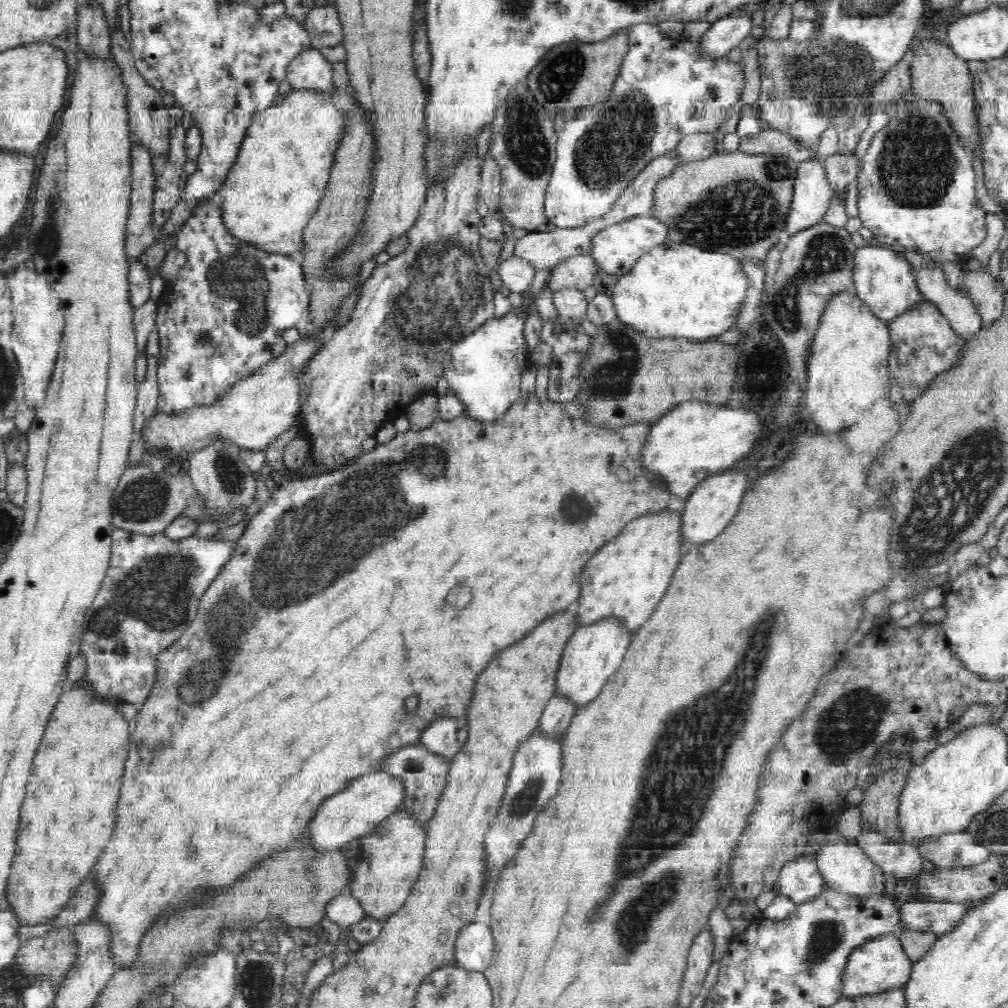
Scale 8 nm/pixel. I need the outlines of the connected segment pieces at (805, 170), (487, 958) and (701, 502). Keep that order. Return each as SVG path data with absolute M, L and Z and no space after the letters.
M811 158L799 163L796 180L793 182L792 204L784 229L784 239L823 223L822 218L834 198L834 189L830 188L822 158Z
M474 922L466 925L455 942L455 963L458 967L484 973L494 954L494 936L490 926Z
M740 470L711 474L690 494L682 511L682 546L685 551L694 545L707 543L716 538L736 516L748 490L748 475Z

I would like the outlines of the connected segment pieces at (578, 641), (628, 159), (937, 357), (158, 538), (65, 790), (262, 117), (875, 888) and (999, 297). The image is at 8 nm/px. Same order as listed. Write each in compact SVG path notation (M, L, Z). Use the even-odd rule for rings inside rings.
M602 620L579 626L562 652L560 666L556 672L554 694L569 698L577 708L592 703L610 676L620 668L632 638L632 633L618 620Z
M633 25L625 32L629 45L612 93L606 101L594 106L599 119L586 124L590 118L584 118L580 124L570 114L558 133L557 157L544 201L547 219L557 228L584 227L606 214L640 170L644 170L654 158L673 152L679 142L690 134L715 132L722 128L732 112L732 106L740 102L746 78L742 62L732 62L728 55L708 57L697 42L676 42L662 34L657 25Z
M930 302L913 306L888 322L891 350L888 354L890 389L903 394L903 400L914 402L922 396L930 382L947 373L963 357L966 340L956 334L940 309Z
M114 528L109 568L93 603L87 608L78 652L87 662L83 682L90 682L93 692L134 705L145 702L158 678L156 657L188 630L196 618L202 595L233 558L238 534L239 531L231 533L228 541L222 535L216 539L205 533L173 541L163 532L144 535ZM117 644L124 645L122 654L116 652Z
M83 684L77 687L68 687L57 701L54 711L49 716L42 742L40 742L40 746L37 748L33 758L31 775L27 782L28 786L26 786L28 796L24 796L20 808L20 828L17 830L18 844L16 844L16 852L14 852L14 858L12 859L5 891L6 901L8 901L13 913L16 914L17 920L20 924L26 925L44 925L58 917L68 902L72 901L75 888L80 886L82 880L92 872L92 866L96 864L96 860L104 852L104 846L110 842L112 832L114 832L114 824L116 824L116 808L118 800L120 800L120 786L128 758L128 744L130 744L130 722L124 719L124 716L122 713L119 713L116 706L94 700L93 693L87 692Z
M310 88L296 89L278 97L272 106L255 113L243 144L240 145L236 162L231 166L227 180L216 192L222 197L224 227L228 228L232 236L278 254L300 252L304 246L304 230L319 208L339 142L346 133L346 111L338 110L332 98L328 92Z
M839 832L829 833L816 854L812 855L820 870L827 888L843 891L845 894L856 894L863 898L868 894L883 894L885 872L862 850L850 843Z
M987 270L965 271L960 286L982 317L982 326L992 324L1003 313L1005 288Z

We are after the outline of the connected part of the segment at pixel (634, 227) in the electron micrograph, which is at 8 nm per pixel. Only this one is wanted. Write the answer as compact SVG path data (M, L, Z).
M652 214L635 216L605 227L598 235L592 236L592 246L589 247L590 256L598 268L605 271L607 275L621 276L632 270L632 266L638 262L640 256L644 256L654 246L666 243L666 240L669 242L668 226L665 226Z

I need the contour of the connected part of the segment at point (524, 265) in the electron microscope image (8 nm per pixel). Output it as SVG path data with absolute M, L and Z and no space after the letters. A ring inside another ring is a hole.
M513 256L500 260L498 272L499 278L511 293L522 294L529 289L536 270L527 260Z

